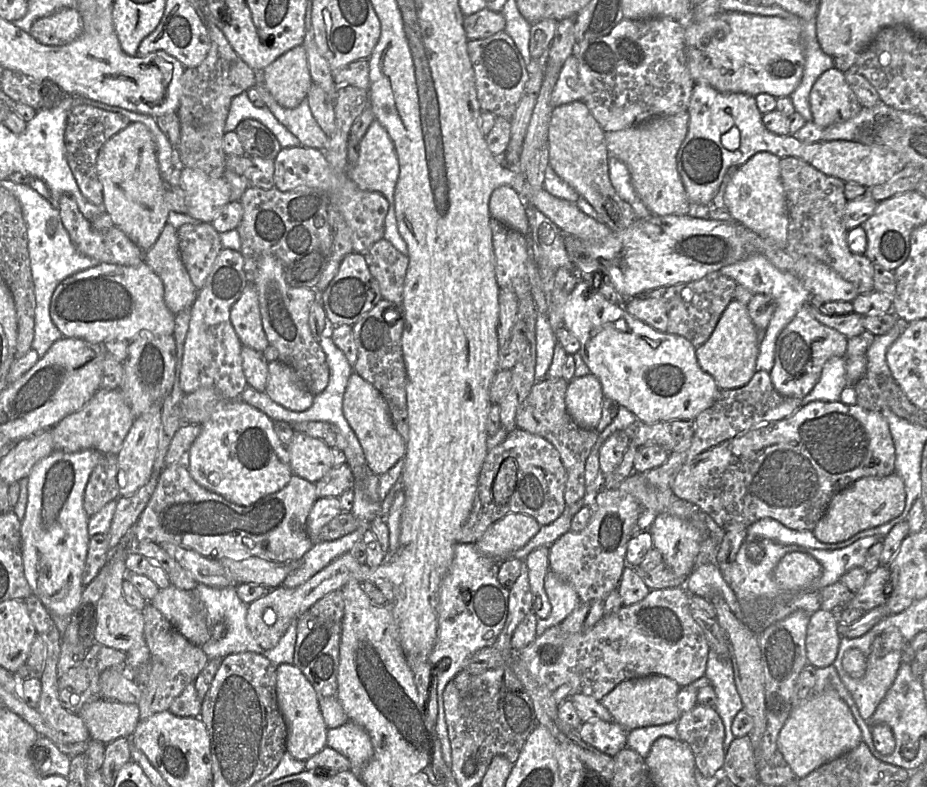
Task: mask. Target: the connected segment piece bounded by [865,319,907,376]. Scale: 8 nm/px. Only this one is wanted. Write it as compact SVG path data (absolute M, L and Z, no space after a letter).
M898 319L896 324L884 335L876 335L873 343L866 352L866 372L865 374L877 374L892 376L886 361L886 353L889 347L902 333L906 322Z

